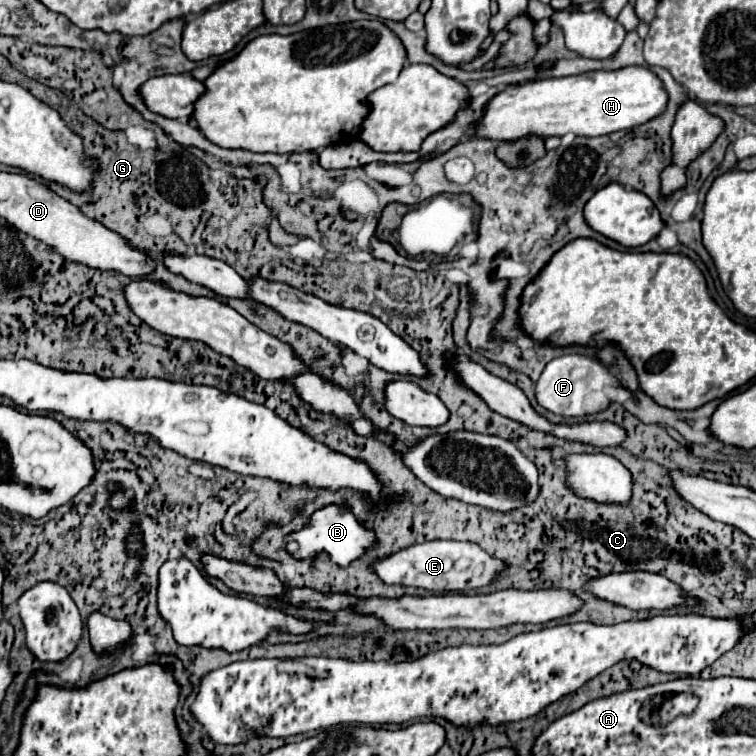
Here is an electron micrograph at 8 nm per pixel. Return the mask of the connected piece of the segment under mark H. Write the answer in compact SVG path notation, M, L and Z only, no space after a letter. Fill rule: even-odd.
M629 65L615 71L589 71L573 77L549 77L549 79L537 79L527 81L521 85L509 85L503 91L499 91L491 103L485 107L485 115L479 121L477 135L497 141L515 141L527 135L539 135L539 137L563 137L565 133L575 133L583 137L597 137L597 135L609 135L621 129L631 129L637 125L643 125L655 117L659 117L667 109L669 95L663 87L663 81L649 69L641 65Z

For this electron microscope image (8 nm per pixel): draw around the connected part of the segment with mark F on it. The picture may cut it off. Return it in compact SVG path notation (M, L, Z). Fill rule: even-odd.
M563 355L553 361L549 361L537 379L535 397L541 407L555 415L563 417L585 417L605 411L611 401L605 395L605 387L619 387L623 385L619 379L619 373L613 371L609 365L603 365L587 355Z

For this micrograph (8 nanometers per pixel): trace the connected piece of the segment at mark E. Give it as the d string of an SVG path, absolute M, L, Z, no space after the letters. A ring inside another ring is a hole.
M429 541L421 545L411 545L391 557L375 561L373 569L385 583L423 587L435 593L461 593L469 589L479 589L491 585L501 571L507 569L503 559L489 555L477 543L463 541Z

